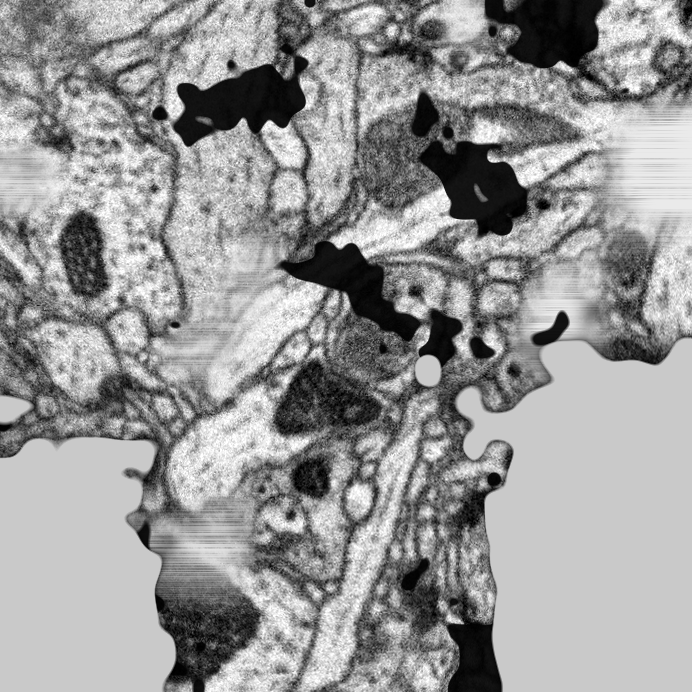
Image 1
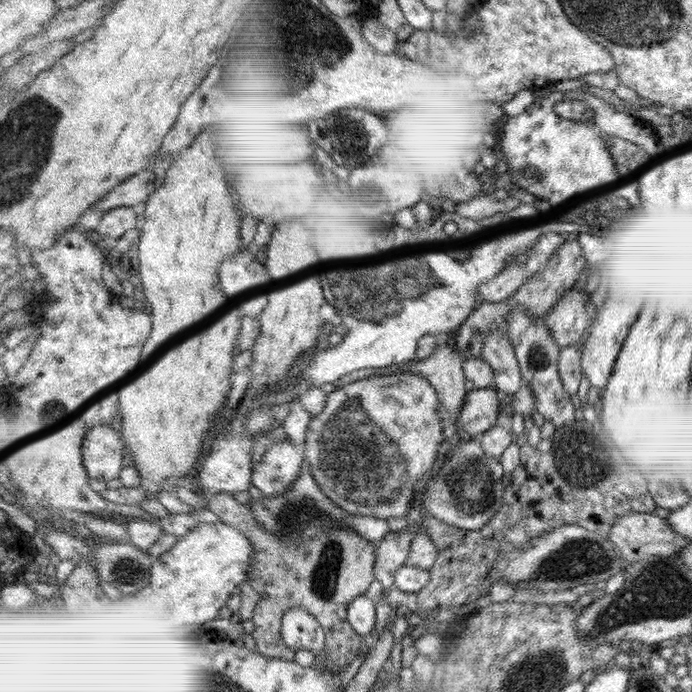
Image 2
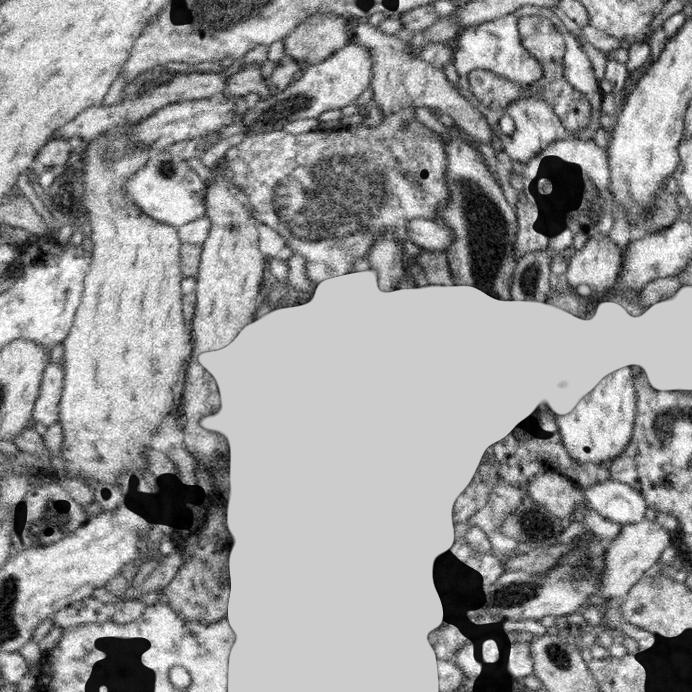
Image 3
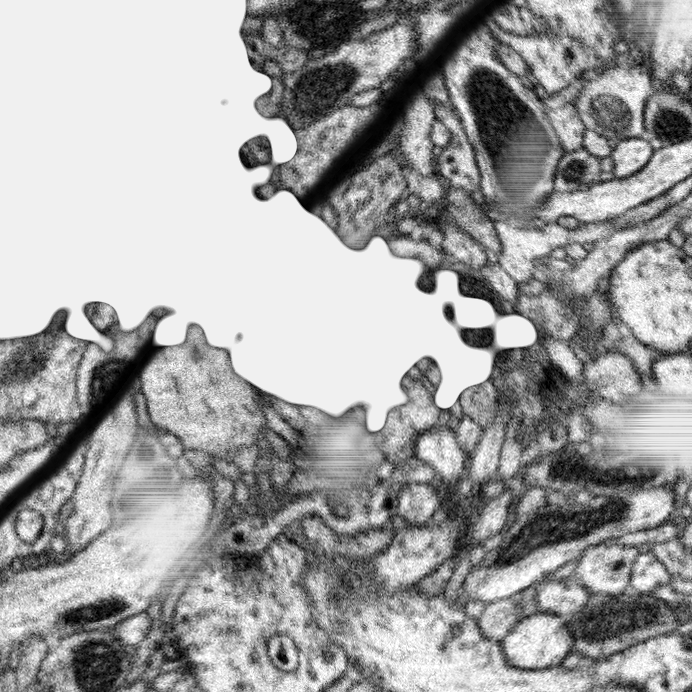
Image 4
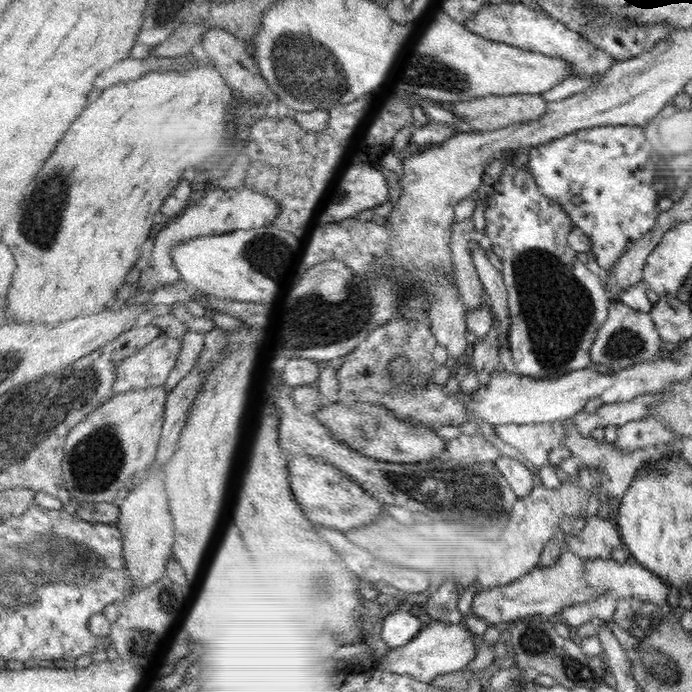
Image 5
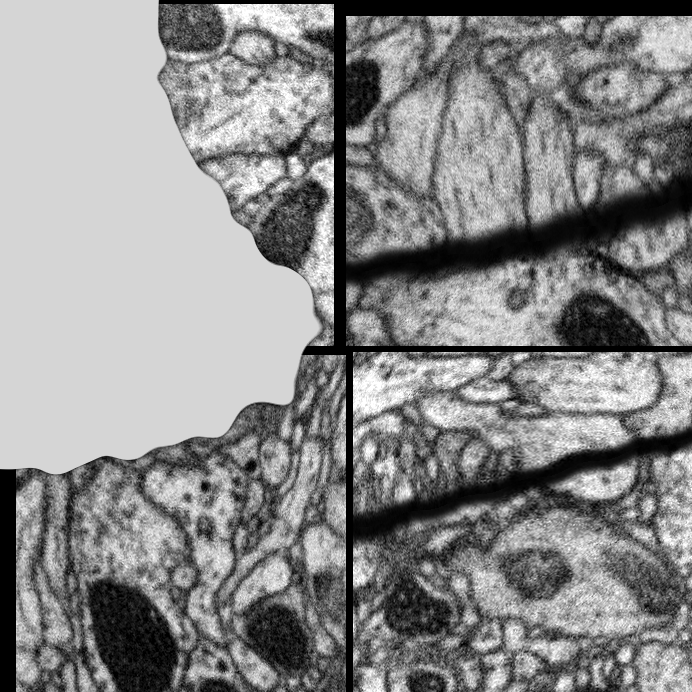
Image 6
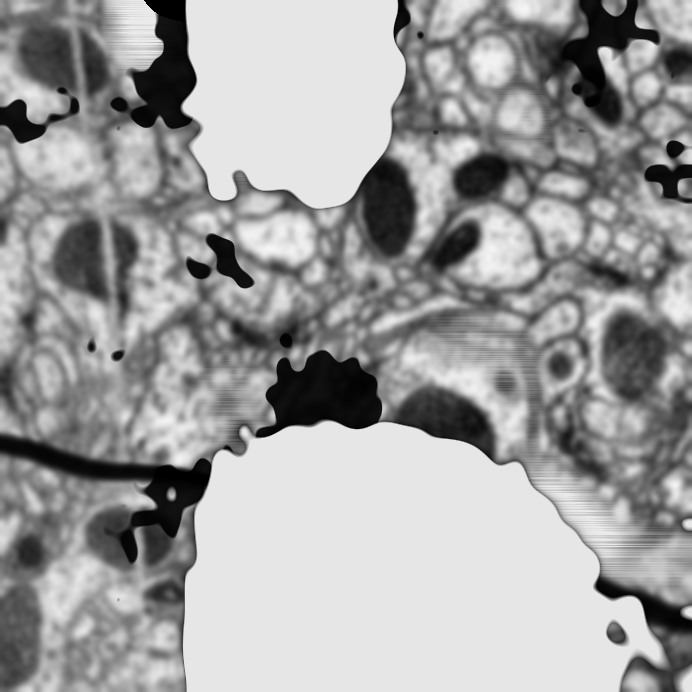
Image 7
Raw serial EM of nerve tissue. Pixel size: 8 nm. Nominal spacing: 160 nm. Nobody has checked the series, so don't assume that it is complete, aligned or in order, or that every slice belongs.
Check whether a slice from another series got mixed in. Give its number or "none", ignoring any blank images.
7

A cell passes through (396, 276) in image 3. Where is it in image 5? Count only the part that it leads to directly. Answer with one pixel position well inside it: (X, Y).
(472, 287)

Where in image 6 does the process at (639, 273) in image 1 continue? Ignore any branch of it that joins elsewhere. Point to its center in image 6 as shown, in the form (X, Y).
(258, 672)

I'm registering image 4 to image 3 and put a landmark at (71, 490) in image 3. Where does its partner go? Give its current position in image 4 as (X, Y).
(166, 434)

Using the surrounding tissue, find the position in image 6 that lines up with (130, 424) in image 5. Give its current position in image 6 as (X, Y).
(382, 71)

